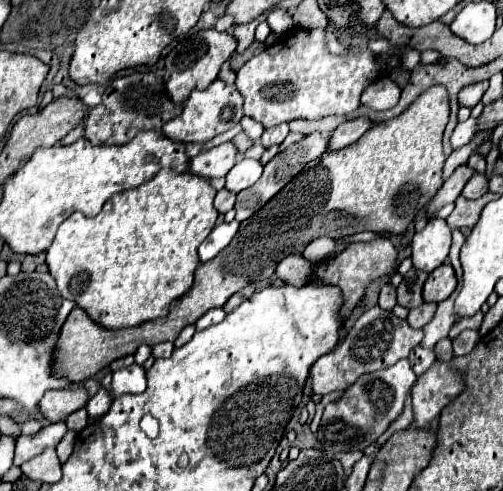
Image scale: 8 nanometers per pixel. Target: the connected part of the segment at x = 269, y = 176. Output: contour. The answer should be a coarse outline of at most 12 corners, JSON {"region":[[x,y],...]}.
{"region":[[304,136],[264,166],[242,190],[236,220],[250,218],[276,192],[326,152],[328,136]]}

